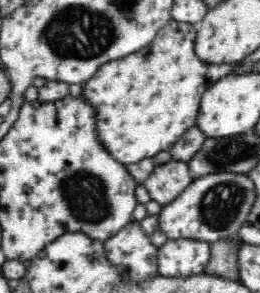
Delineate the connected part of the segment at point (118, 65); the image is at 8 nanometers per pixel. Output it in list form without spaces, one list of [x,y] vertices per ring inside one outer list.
[[[172,18],[159,30],[149,46],[103,64],[93,78],[84,82],[82,98],[97,107],[100,140],[116,160],[127,165],[170,150],[197,123],[206,90],[241,64],[241,61],[203,61],[195,51],[199,28],[200,23]]]

